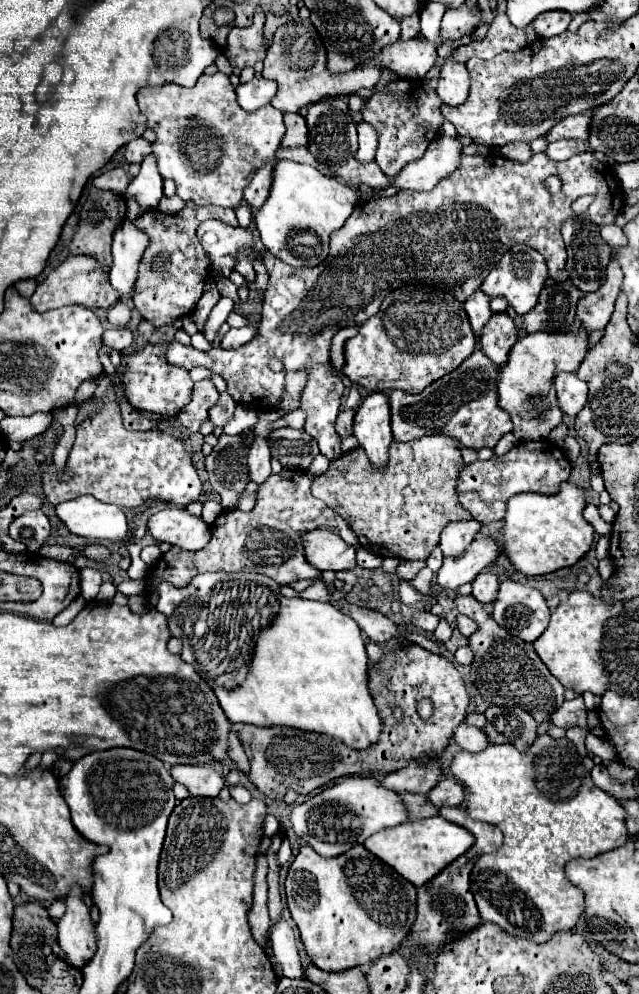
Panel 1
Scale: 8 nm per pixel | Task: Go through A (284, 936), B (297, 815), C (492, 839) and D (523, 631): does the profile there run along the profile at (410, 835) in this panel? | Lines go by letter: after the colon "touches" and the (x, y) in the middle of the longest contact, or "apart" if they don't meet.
A: apart
B: touches (384, 829)
C: touches (460, 855)
D: apart

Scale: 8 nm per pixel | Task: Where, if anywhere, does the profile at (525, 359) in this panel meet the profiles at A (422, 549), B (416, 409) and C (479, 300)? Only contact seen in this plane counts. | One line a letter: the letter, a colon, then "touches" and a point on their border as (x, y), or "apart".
A: apart
B: touches (498, 401)
C: apart

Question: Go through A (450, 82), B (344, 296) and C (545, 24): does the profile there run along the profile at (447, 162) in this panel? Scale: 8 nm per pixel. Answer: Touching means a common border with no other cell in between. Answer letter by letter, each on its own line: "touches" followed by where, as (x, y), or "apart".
A: apart
B: touches (438, 181)
C: apart

